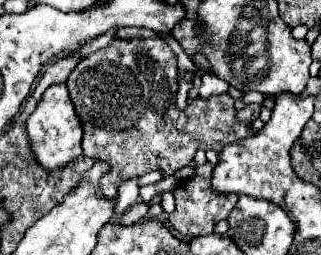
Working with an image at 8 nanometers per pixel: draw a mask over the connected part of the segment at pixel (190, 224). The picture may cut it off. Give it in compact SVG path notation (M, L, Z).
M200 176L182 182L176 188L174 196L176 196L176 210L172 214L168 214L168 222L174 230L178 230L180 234L184 234L188 238L210 234L220 220L228 220L230 212L236 206L236 200L238 200L238 196L222 196L222 194L214 192L210 188L210 180L204 180Z

